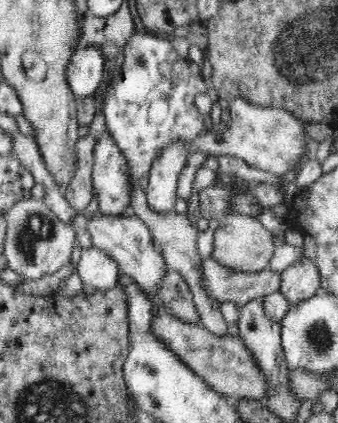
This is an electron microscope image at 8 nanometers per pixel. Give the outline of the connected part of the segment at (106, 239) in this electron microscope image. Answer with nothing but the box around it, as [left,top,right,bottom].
[86,211,167,297]

